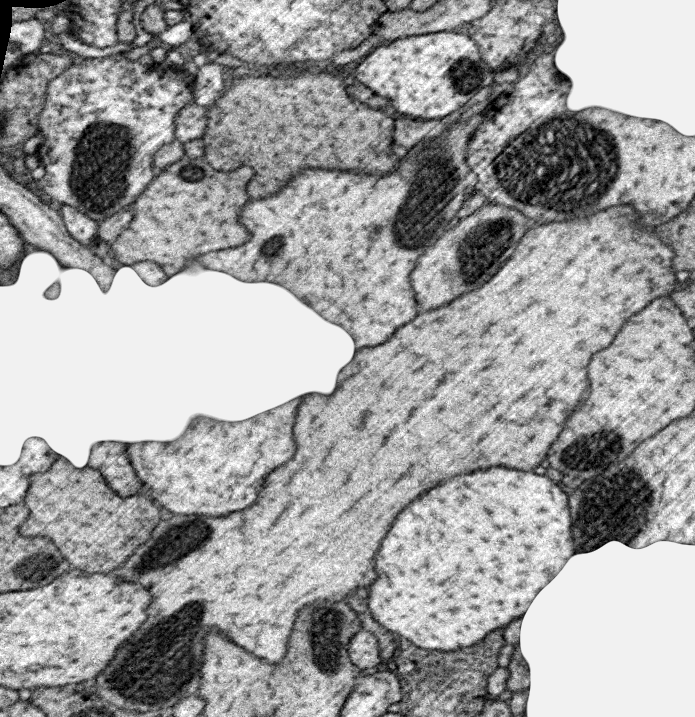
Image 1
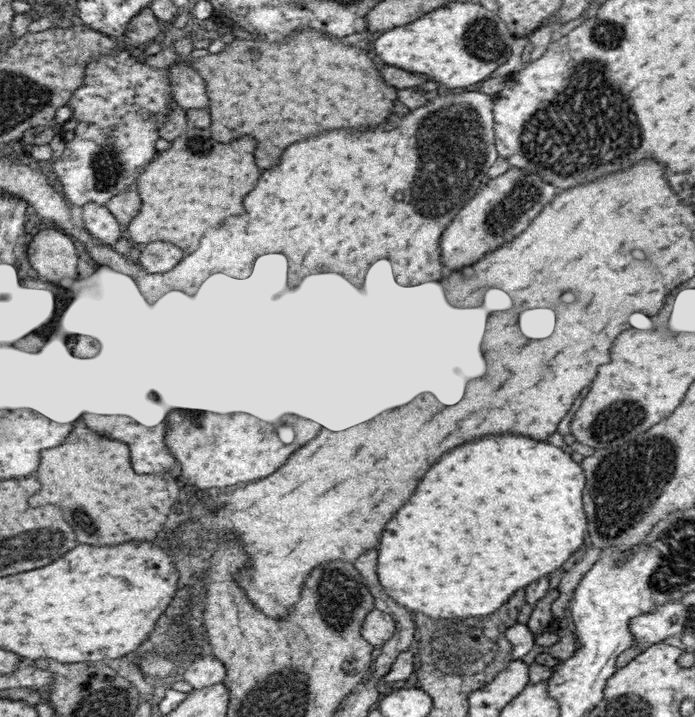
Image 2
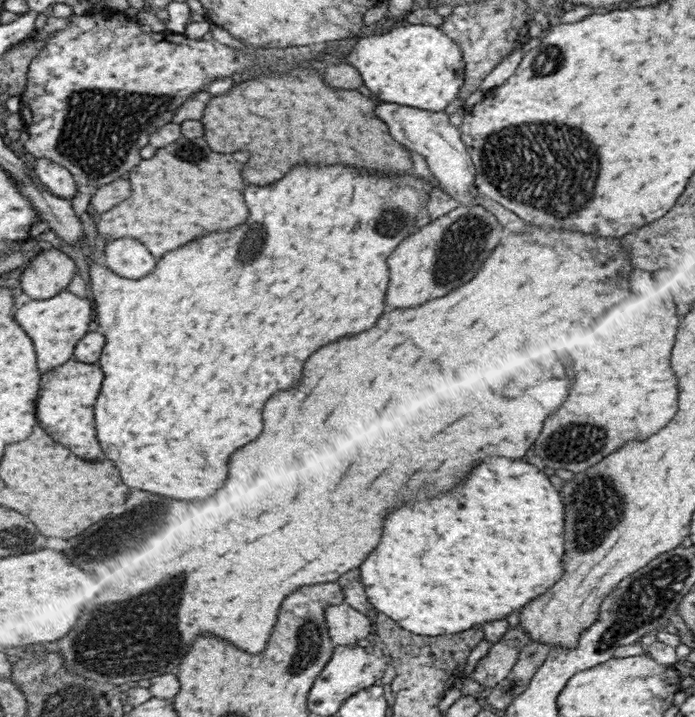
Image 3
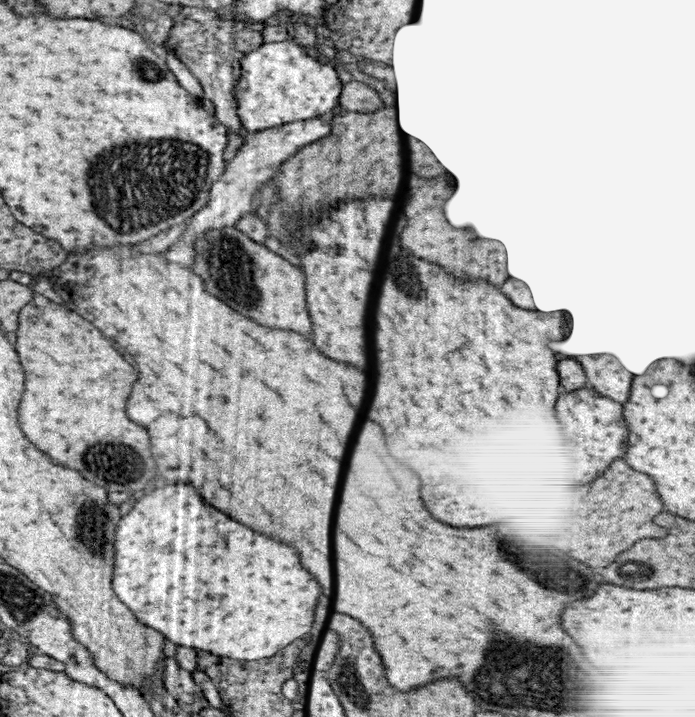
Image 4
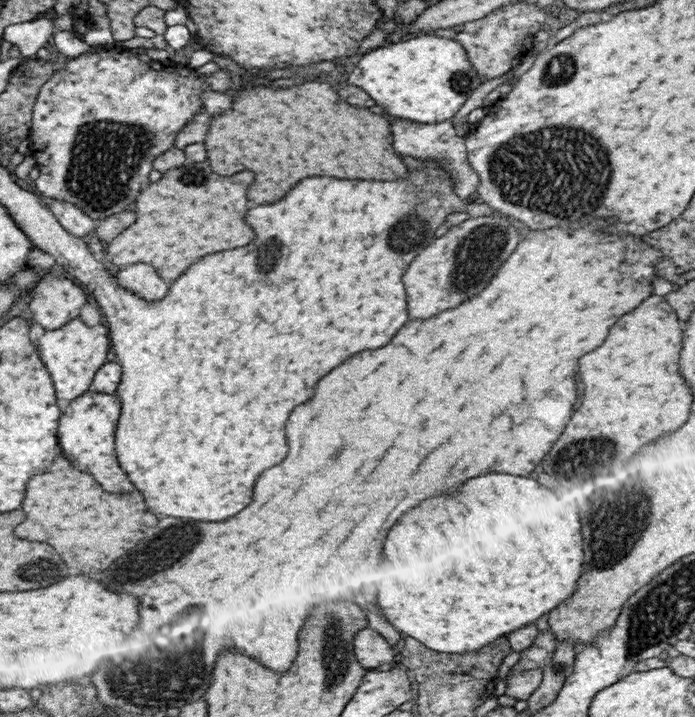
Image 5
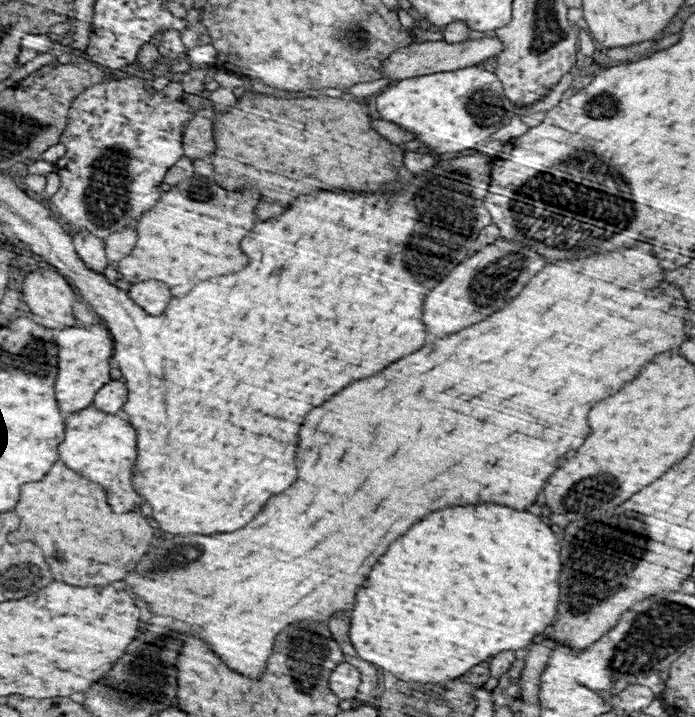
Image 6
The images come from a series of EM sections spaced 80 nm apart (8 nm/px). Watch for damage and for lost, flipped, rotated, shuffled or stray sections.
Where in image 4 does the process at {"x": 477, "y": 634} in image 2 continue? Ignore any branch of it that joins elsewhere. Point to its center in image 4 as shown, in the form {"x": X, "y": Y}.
{"x": 252, "y": 690}

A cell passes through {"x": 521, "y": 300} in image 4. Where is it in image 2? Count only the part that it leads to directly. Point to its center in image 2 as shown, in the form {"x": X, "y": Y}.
{"x": 158, "y": 258}

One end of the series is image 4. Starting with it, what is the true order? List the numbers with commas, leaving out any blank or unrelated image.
4, 3, 5, 1, 6, 2

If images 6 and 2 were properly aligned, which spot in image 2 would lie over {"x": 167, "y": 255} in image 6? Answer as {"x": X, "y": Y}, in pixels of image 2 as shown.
{"x": 176, "y": 213}

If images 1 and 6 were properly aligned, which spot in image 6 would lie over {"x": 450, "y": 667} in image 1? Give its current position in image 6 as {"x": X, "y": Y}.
{"x": 432, "y": 704}

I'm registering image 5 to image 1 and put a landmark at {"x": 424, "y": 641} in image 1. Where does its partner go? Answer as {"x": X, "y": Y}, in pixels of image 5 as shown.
{"x": 429, "y": 640}

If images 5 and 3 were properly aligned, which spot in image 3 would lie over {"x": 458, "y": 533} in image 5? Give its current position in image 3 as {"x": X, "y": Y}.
{"x": 445, "y": 507}

